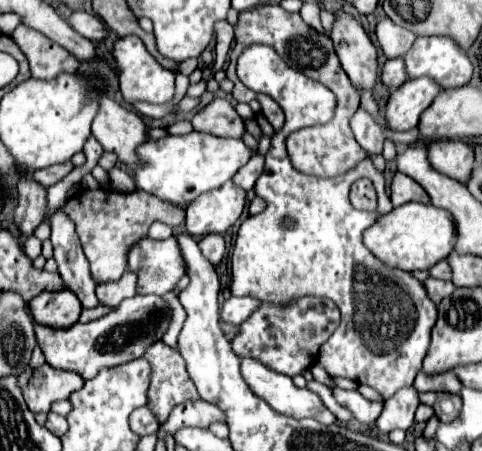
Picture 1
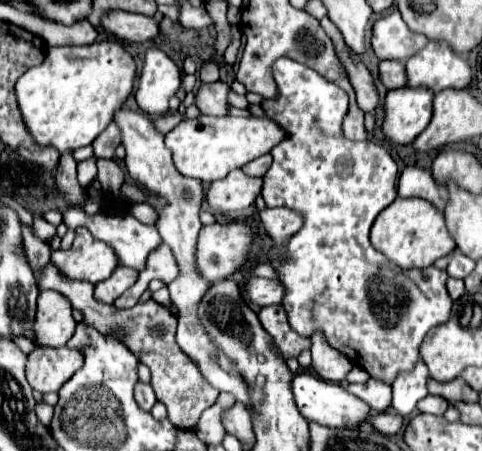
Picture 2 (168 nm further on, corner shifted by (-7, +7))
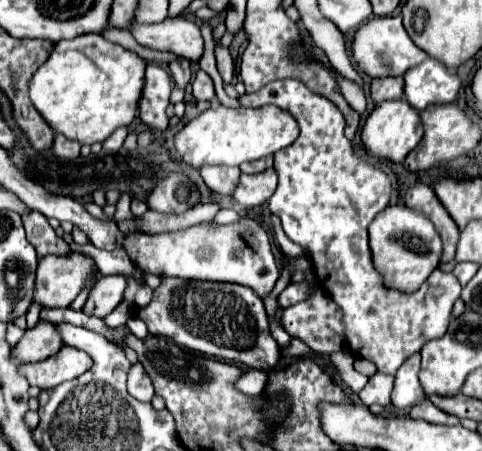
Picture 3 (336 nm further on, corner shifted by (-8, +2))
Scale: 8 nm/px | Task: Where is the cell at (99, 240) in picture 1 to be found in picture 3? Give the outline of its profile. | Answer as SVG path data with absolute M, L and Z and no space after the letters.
M48 254L38 262L34 302L48 308L66 308L92 278L96 278L96 266L90 254Z

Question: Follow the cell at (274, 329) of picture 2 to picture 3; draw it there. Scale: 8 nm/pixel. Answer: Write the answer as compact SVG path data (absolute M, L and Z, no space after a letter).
M322 288L316 290L314 296L306 298L304 302L296 304L296 306L288 306L286 310L282 310L280 322L284 326L284 330L292 336L302 340L304 344L308 344L314 352L318 354L330 354L336 350L344 350L344 340L342 340L342 322L340 322L340 310L338 306L324 294Z

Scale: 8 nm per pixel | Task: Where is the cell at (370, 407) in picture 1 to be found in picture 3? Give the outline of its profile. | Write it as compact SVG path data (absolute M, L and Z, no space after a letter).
M374 374L368 384L360 390L360 400L364 406L372 406L372 404L380 404L380 406L390 406L390 394L394 388L394 376L386 376L386 374Z

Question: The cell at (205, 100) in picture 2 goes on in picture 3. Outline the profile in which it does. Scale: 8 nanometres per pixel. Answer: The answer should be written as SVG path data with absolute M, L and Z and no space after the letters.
M198 72L196 78L194 78L194 84L192 84L192 92L194 92L194 98L196 100L214 100L216 94L214 94L214 84L212 84L212 78L206 74L206 72Z

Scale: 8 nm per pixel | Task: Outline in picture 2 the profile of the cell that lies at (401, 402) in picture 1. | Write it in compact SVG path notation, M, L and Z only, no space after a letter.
M419 359L415 363L415 369L407 373L399 373L399 377L393 381L393 403L391 407L407 417L413 415L417 409L417 401L427 395L427 365Z

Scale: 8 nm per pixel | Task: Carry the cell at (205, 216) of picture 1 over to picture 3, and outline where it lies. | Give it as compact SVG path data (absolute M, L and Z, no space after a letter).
M264 170L260 174L242 174L240 182L232 192L232 200L244 208L264 204L276 190L276 172Z

